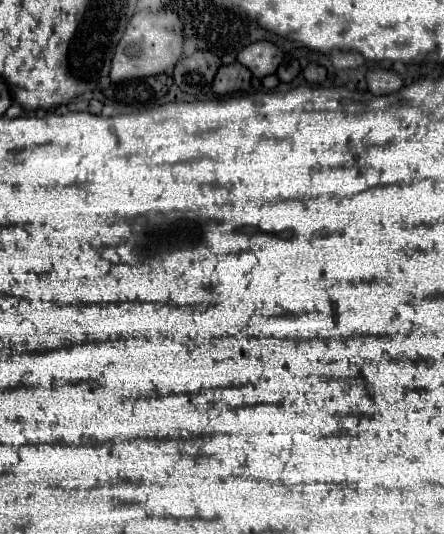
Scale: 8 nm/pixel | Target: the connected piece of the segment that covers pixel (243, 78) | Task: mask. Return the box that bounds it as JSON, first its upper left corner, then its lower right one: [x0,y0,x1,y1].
[214,61,252,95]

